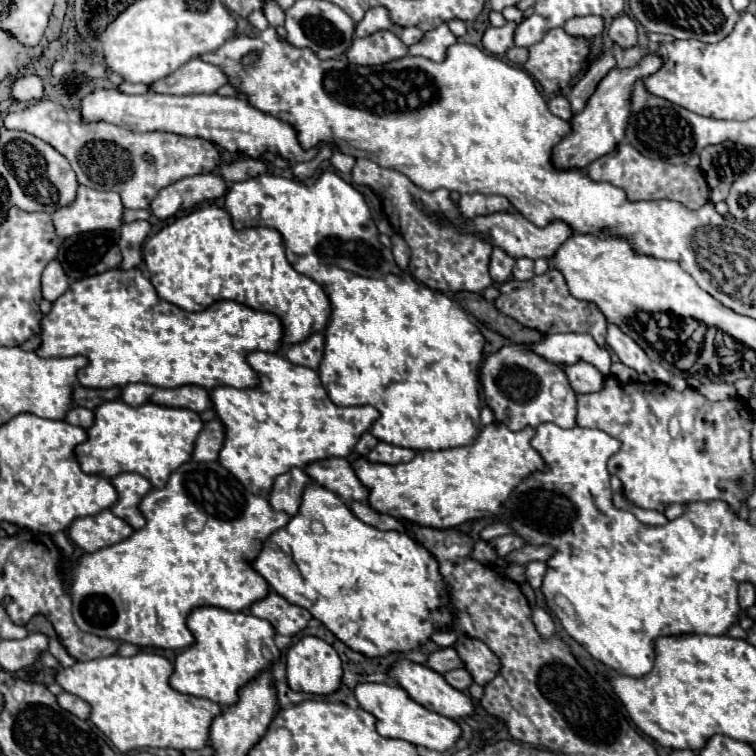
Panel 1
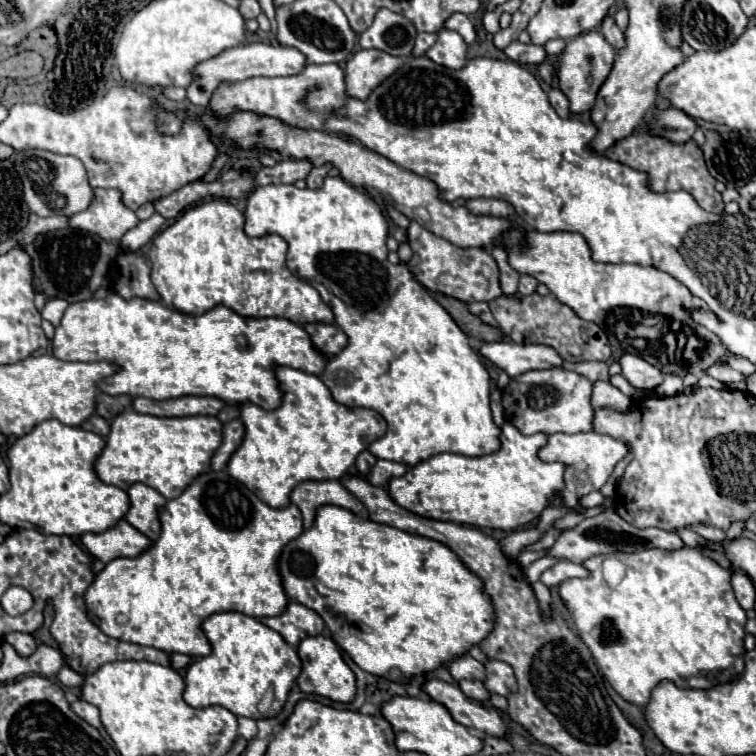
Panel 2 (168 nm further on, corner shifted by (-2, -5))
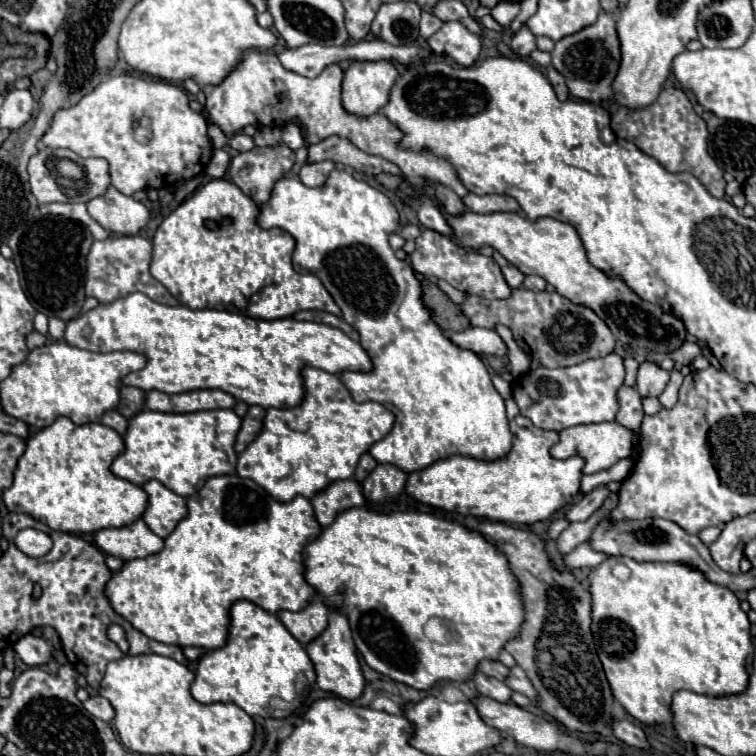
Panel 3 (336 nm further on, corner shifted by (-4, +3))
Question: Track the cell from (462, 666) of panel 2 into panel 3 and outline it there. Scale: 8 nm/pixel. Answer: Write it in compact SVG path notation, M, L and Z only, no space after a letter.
M482 660L478 664L478 670L484 672L486 676L492 676L492 678L498 678L498 680L504 680L508 676L508 668L504 664L500 664L498 660Z

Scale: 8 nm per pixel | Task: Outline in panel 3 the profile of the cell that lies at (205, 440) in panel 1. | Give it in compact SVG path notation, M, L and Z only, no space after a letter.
M250 406L248 408L246 416L242 418L242 426L238 430L238 436L236 436L236 444L234 444L236 454L244 452L244 448L254 440L256 432L260 432L262 418L264 418L264 408L260 408L260 406Z

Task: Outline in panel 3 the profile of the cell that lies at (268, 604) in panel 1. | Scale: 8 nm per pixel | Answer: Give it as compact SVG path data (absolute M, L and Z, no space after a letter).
M314 598L306 604L306 608L298 612L280 610L276 616L300 644L308 644L328 626L328 612L328 606L322 600Z

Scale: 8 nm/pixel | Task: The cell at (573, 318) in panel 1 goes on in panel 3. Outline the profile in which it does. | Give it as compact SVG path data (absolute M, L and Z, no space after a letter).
M516 288L512 290L512 296L504 300L468 296L468 300L462 304L462 312L470 318L472 326L508 326L518 346L546 368L572 366L588 358L604 358L614 350L614 336L604 320L600 320L590 308L576 306L558 292L532 292L526 288Z

